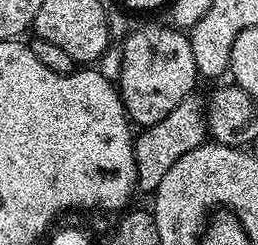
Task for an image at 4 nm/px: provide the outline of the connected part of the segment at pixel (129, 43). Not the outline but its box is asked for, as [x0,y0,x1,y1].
[119,26,199,128]

